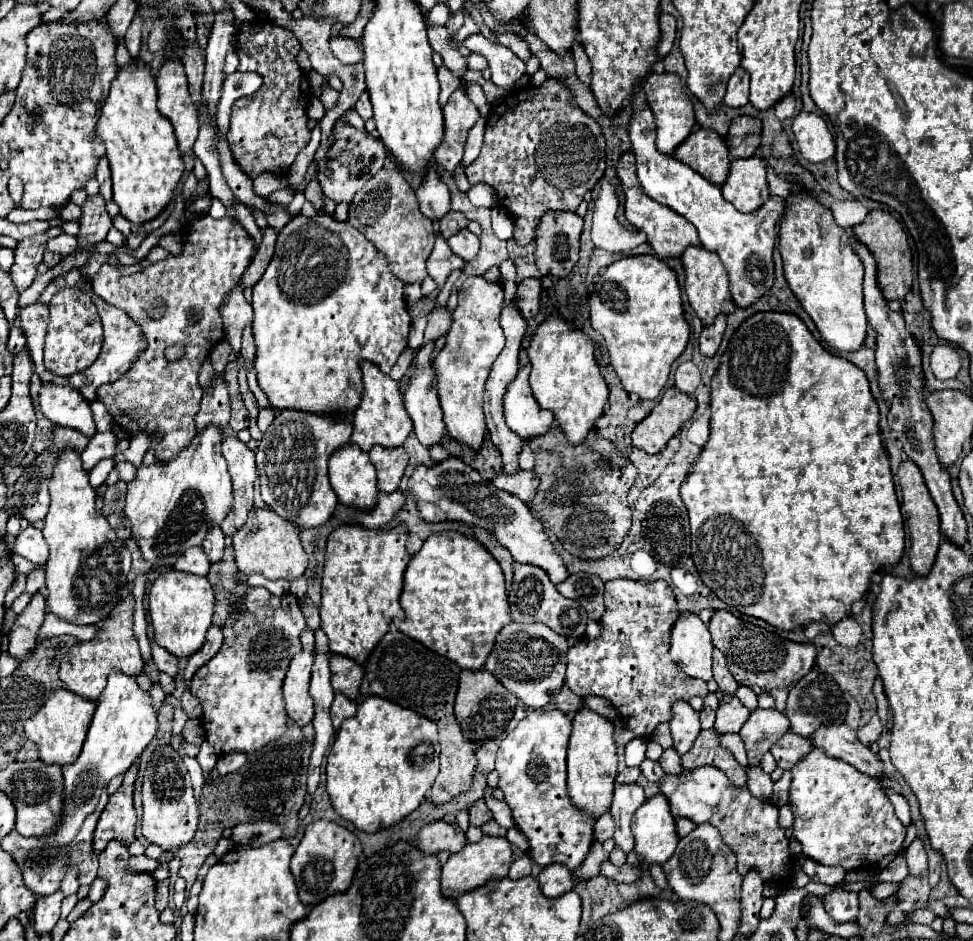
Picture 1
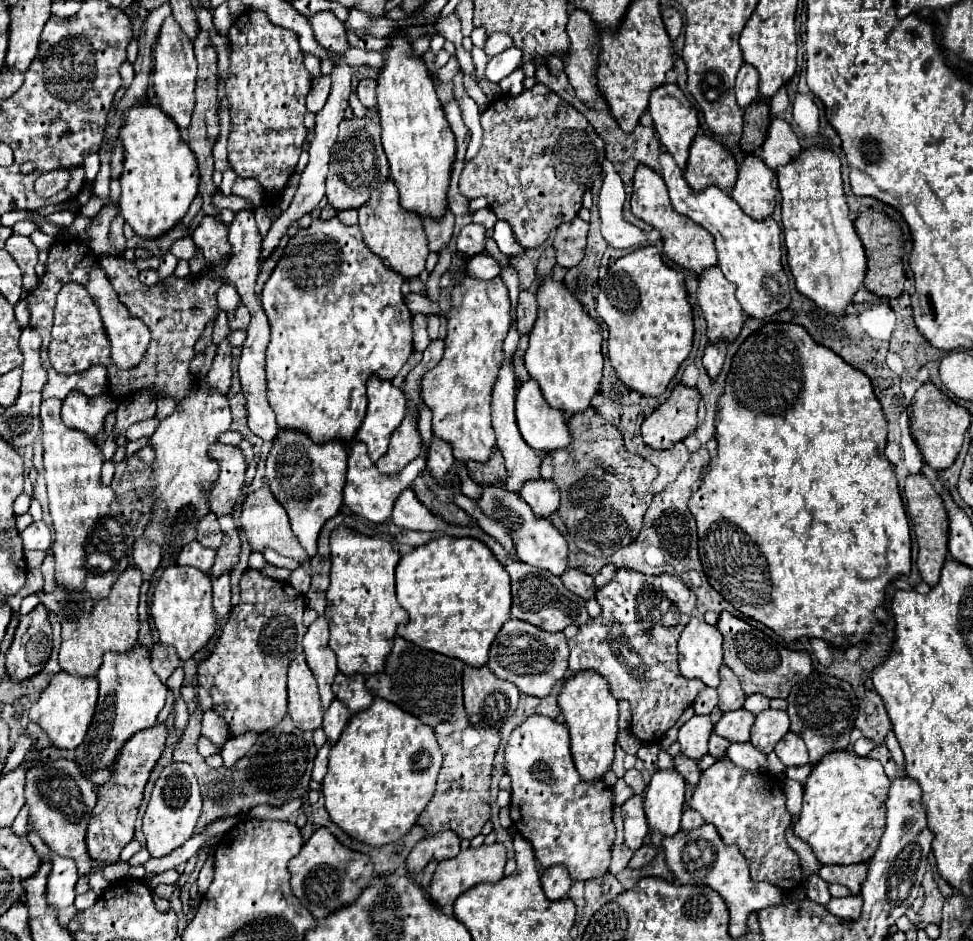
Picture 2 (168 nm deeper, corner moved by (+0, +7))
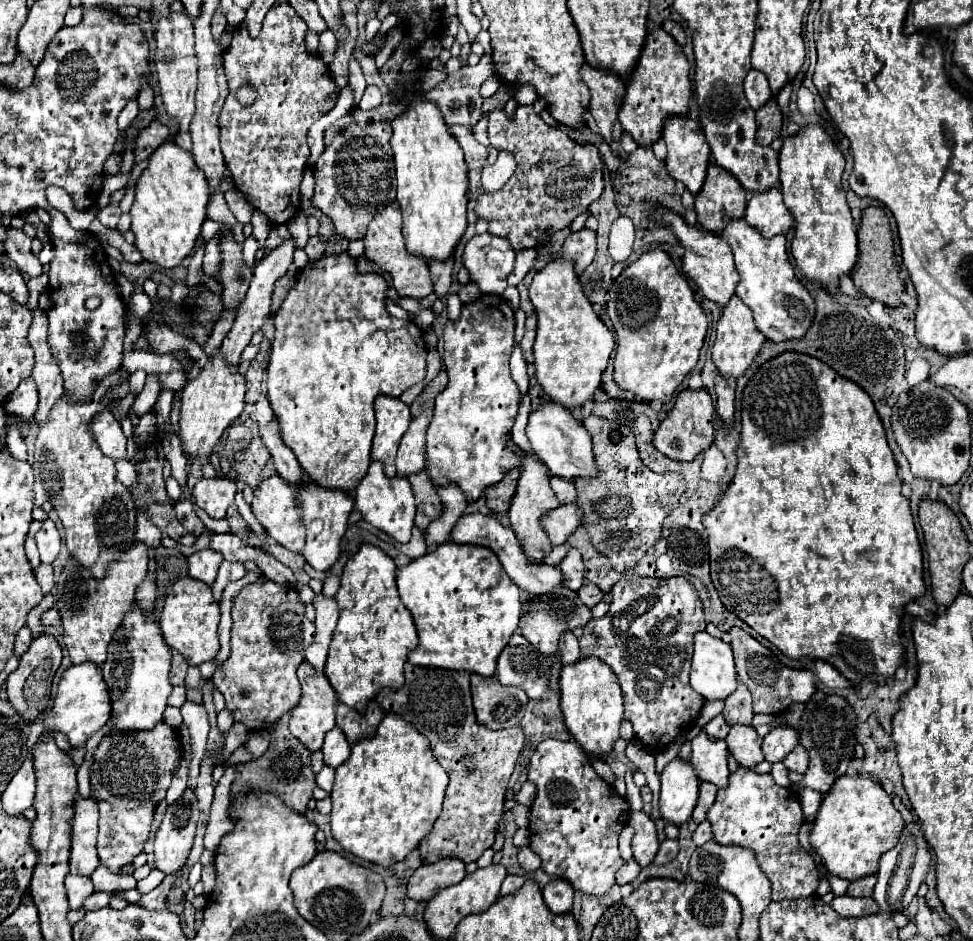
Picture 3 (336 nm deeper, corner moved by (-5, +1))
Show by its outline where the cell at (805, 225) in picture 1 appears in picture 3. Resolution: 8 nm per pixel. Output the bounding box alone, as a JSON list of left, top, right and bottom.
[779,125,859,291]

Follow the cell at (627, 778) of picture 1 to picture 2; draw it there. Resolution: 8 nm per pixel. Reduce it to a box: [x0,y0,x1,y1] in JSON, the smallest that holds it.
[622,769,646,793]

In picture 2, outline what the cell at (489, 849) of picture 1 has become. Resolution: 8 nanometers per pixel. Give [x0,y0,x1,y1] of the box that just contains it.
[428,843,506,907]

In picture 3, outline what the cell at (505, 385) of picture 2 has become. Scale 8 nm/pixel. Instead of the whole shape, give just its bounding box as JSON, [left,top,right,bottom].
[507,435,559,561]

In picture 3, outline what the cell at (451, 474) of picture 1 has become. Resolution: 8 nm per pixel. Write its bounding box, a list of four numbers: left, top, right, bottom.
[557,547,583,591]

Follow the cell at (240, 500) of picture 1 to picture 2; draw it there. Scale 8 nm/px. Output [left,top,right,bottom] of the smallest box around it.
[210,443,246,517]

